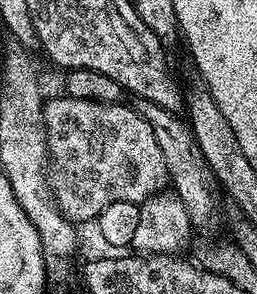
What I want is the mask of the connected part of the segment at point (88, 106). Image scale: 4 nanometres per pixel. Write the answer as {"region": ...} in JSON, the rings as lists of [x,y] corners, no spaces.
{"region":[[[68,94],[61,96],[48,97],[45,100],[45,129],[49,139],[49,187],[53,200],[57,203],[57,208],[71,221],[80,222],[80,220],[96,221],[102,210],[110,206],[113,202],[131,202],[142,205],[150,196],[157,195],[166,187],[170,179],[169,168],[165,165],[163,150],[159,148],[159,142],[155,140],[155,130],[146,120],[141,117],[140,111],[136,107],[128,108],[125,102],[106,102],[103,100],[88,100],[87,98],[75,98]]]}

